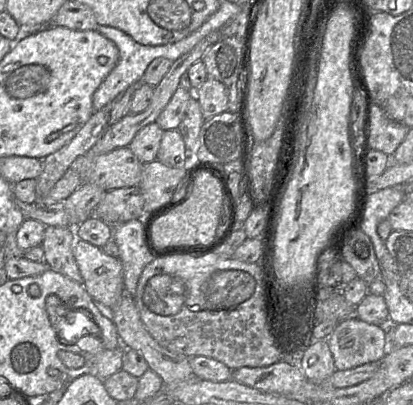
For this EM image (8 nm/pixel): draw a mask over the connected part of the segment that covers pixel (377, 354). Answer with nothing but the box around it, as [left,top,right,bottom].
[327,315,388,370]

